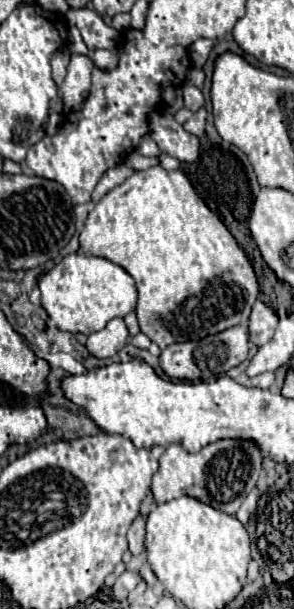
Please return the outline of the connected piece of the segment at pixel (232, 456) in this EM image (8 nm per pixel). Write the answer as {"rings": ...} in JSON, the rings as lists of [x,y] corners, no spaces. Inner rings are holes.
{"rings":[[[221,439],[209,447],[203,447],[199,453],[187,453],[179,443],[173,443],[159,459],[159,471],[153,475],[151,493],[157,503],[191,495],[233,515],[255,487],[261,473],[261,463],[263,453],[257,443],[249,439]]]}

